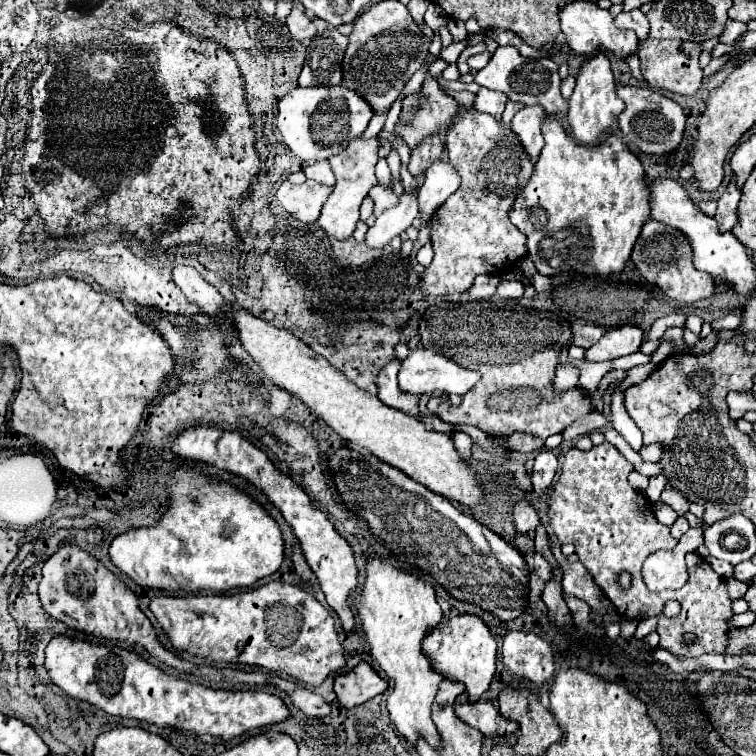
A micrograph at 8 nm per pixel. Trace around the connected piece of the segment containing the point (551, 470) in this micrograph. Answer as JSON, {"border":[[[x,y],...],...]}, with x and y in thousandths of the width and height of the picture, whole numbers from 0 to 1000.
{"border":[[[717,595],[709,601],[706,624],[704,624],[704,643],[712,656],[725,651],[733,630],[735,630],[735,622],[738,622],[738,608],[728,595]]]}

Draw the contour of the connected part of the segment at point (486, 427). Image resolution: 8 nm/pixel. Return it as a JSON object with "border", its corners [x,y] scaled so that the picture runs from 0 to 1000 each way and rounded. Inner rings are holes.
{"border":[[[606,399],[595,405],[579,402],[579,405],[571,405],[561,418],[563,423],[556,431],[556,455],[561,460],[571,460],[585,471],[593,471],[595,476],[603,476],[603,481],[611,481],[611,487],[632,489],[638,495],[635,508],[630,508],[630,513],[624,513],[614,524],[606,540],[595,534],[582,537],[579,545],[587,558],[632,563],[638,571],[648,577],[698,571],[722,582],[725,577],[746,571],[762,553],[783,542],[778,519],[767,513],[751,516],[743,526],[730,521],[730,500],[735,492],[741,447],[743,447],[743,458],[754,455],[757,450],[754,426],[749,426],[746,421],[722,410],[696,407],[690,402],[653,402],[653,399]]]}

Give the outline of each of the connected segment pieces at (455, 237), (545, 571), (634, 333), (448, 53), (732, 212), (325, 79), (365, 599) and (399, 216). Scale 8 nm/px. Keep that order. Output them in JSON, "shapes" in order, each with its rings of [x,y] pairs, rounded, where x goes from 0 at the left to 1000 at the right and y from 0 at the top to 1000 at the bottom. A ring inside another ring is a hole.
{"shapes":[[[[608,140],[590,177],[590,201],[611,241],[569,291],[574,344],[556,370],[566,392],[608,389],[627,376],[630,365],[659,365],[667,354],[677,357],[698,339],[696,312],[672,291],[685,249],[701,238],[706,225],[706,214],[683,185],[683,177],[664,159]]],[[[706,733],[706,749],[709,749],[709,759],[712,759],[714,767],[720,767],[720,770],[728,767],[730,751],[728,751],[728,746],[714,733]]],[[[820,431],[804,437],[788,455],[775,463],[775,476],[812,476],[847,463],[849,437],[841,431]]],[[[620,49],[606,57],[597,57],[591,62],[585,62],[581,75],[593,82],[594,85],[602,83],[608,73],[608,69],[614,66],[619,60]]],[[[971,238],[963,243],[960,254],[955,257],[955,262],[950,265],[950,278],[947,278],[947,291],[955,294],[952,307],[963,307],[971,296],[974,296],[974,272],[979,265],[979,251],[971,243]]],[[[442,34],[413,50],[405,63],[405,79],[394,103],[394,114],[444,114],[452,106],[450,82],[455,77],[460,50]]],[[[495,738],[484,746],[484,772],[479,788],[471,794],[471,804],[492,870],[521,899],[521,913],[511,931],[521,963],[545,987],[563,979],[571,989],[582,992],[582,971],[571,955],[571,926],[577,923],[577,910],[582,907],[585,894],[571,886],[569,873],[558,862],[561,841],[566,841],[587,815],[577,796],[574,778],[505,738]]],[[[534,254],[529,270],[519,278],[508,278],[497,288],[495,299],[484,307],[484,325],[503,331],[511,328],[521,312],[529,312],[540,304],[540,299],[553,283],[556,280],[553,280],[550,259],[540,259],[540,254]]]]}

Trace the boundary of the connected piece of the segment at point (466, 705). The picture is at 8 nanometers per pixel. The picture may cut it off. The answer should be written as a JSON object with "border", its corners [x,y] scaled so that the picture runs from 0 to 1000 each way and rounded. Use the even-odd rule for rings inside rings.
{"border":[[[608,918],[601,929],[601,942],[603,947],[616,955],[619,960],[627,960],[638,968],[638,974],[648,974],[648,976],[667,976],[675,971],[683,971],[685,963],[680,955],[669,952],[661,947],[659,937],[648,929],[619,929],[616,918]]]}

